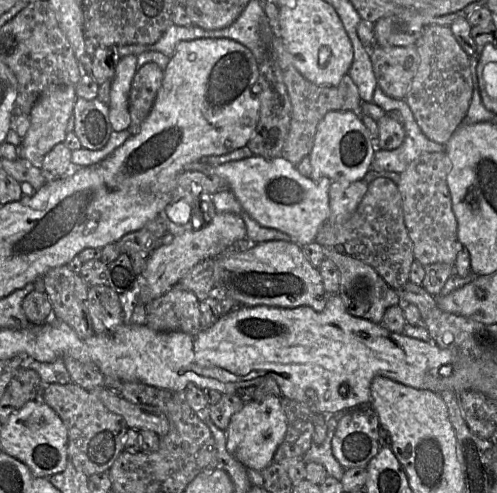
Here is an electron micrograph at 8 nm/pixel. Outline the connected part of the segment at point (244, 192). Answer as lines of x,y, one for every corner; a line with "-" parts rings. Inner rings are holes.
279,156
251,157
213,165
216,175
225,180
243,209
260,225
279,230
290,236
301,247
315,242
321,226
329,219
329,187
331,180
321,177
313,180
303,176
296,167

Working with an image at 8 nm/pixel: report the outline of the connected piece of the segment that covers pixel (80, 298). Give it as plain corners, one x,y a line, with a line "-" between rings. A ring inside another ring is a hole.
63,265
50,269
41,278
52,305
52,317
66,322
81,339
93,336
95,332
86,307
89,285
82,277

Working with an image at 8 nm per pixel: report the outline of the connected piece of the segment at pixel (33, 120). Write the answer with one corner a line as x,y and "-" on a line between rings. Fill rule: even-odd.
67,85
50,87
39,96
28,115
30,126
18,147
19,158
26,159
37,167
41,166
45,154
65,140
67,123
73,113
76,99
76,88

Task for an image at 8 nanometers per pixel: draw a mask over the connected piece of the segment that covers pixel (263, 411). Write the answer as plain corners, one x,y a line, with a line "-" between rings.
268,396
262,401
246,402
243,408
232,416
225,431
226,447
229,453
247,469
262,470
272,462
286,432
287,418
280,397

